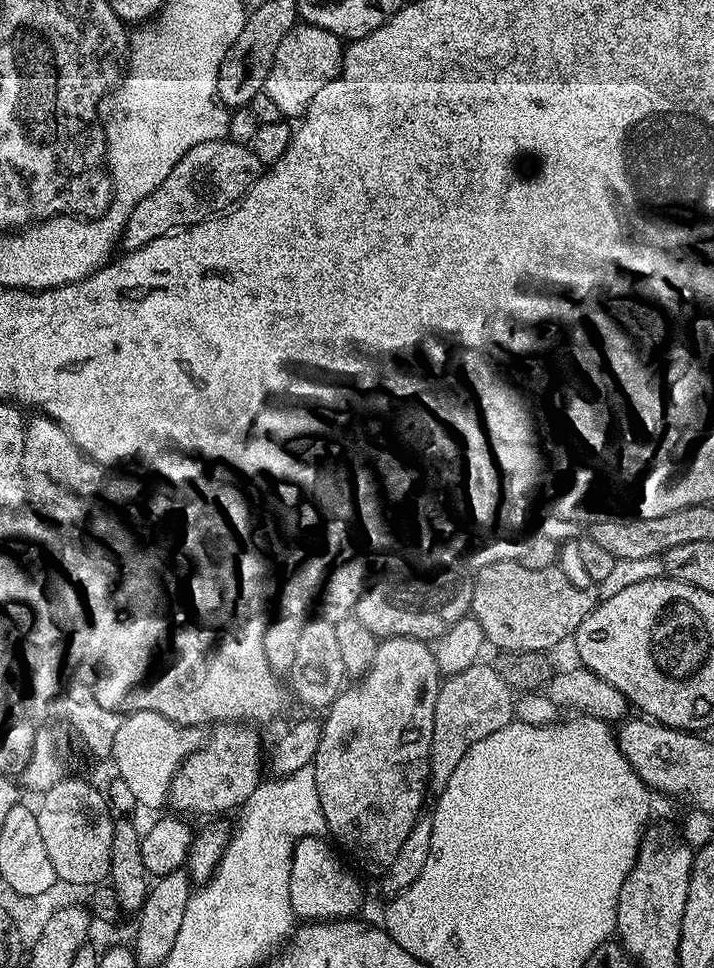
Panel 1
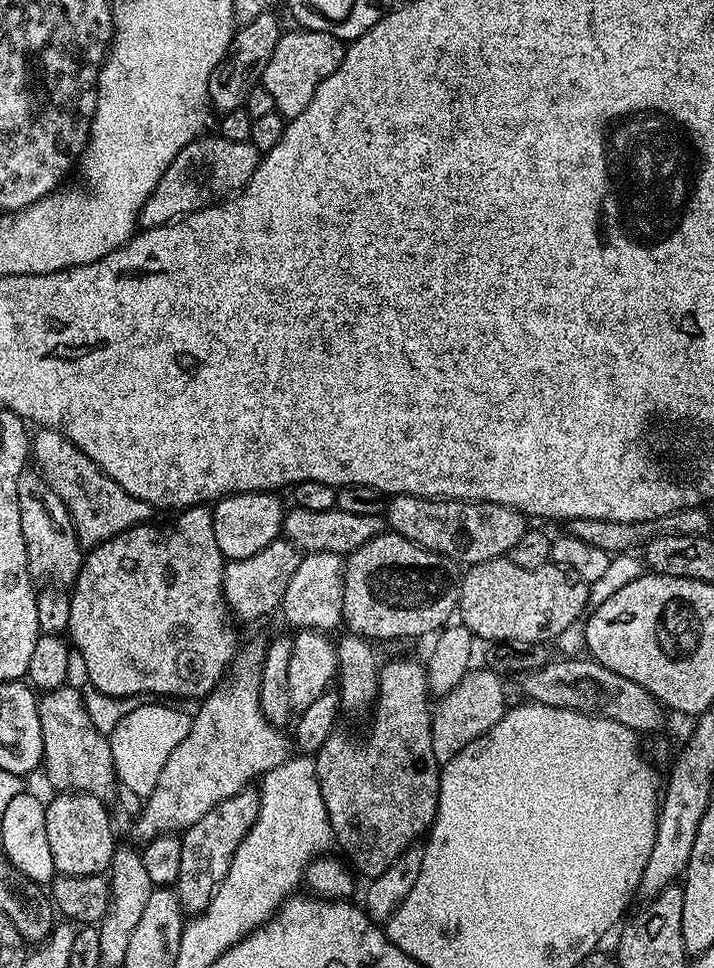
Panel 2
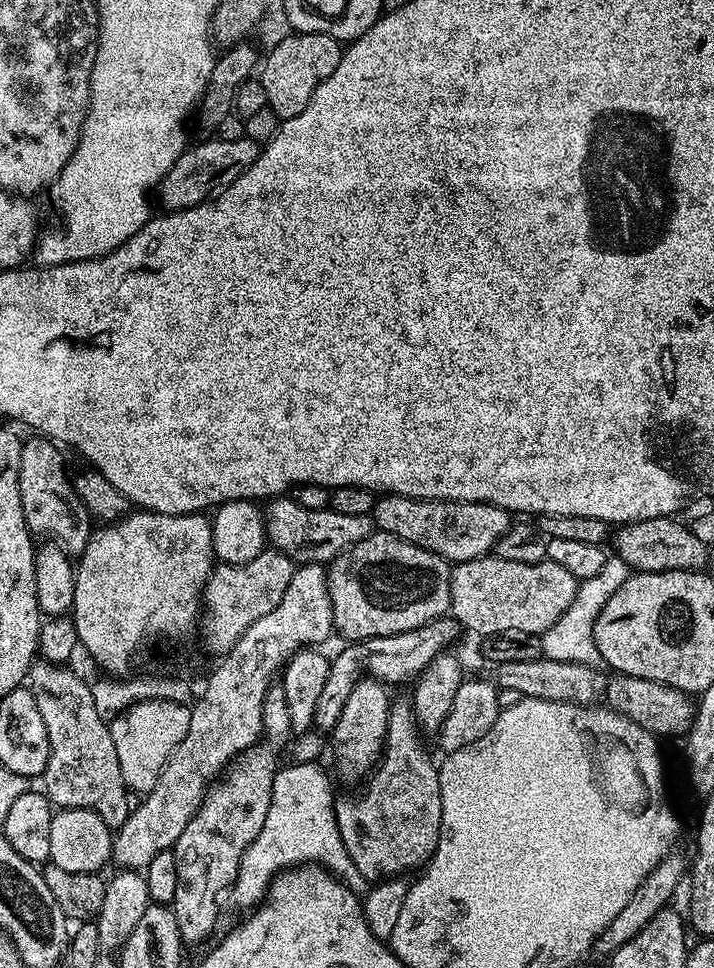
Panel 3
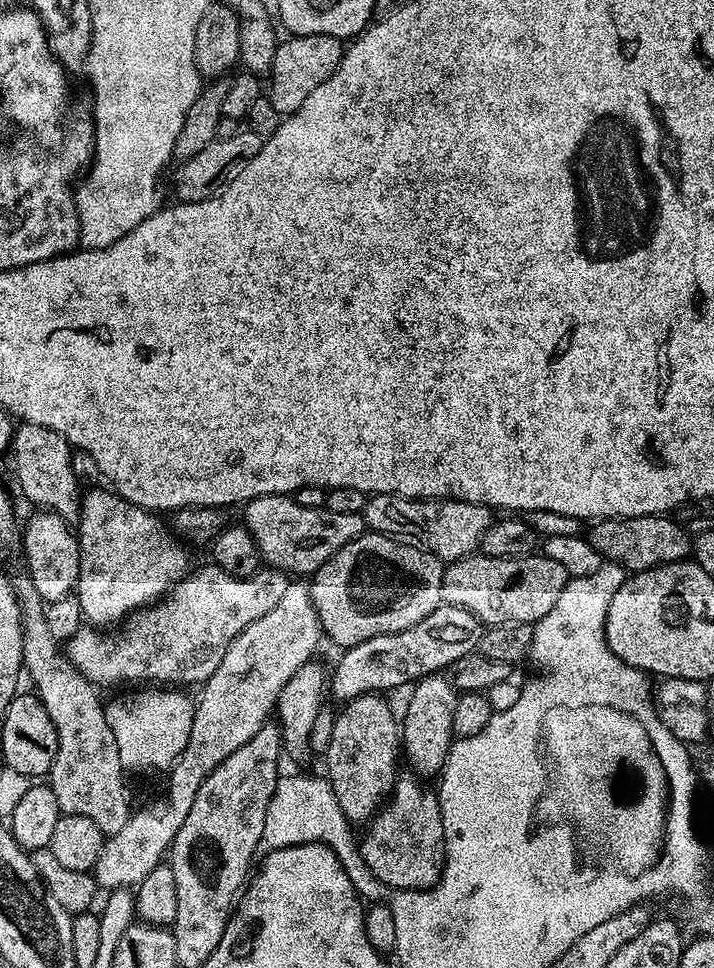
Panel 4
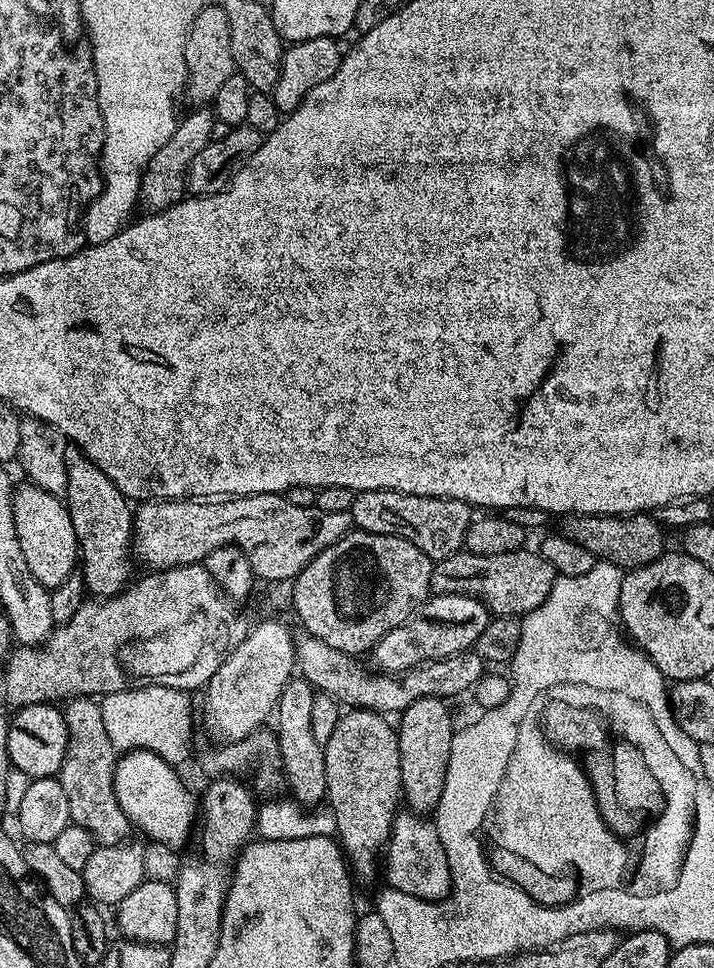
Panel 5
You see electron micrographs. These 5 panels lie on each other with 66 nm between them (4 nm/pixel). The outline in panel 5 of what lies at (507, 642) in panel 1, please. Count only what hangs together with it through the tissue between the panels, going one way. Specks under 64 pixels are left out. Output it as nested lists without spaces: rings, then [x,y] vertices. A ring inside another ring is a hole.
[[[467,550],[455,552],[445,560],[433,563],[430,586],[437,596],[462,594],[481,600],[493,617],[515,616],[523,618],[538,610],[550,594],[558,573],[550,562],[541,558],[539,551],[521,550],[506,554],[474,554]]]

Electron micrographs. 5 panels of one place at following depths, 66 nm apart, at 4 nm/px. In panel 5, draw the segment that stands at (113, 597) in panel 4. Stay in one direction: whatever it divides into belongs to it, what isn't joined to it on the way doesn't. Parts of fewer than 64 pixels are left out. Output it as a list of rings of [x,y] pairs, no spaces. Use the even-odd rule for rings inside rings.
[[[70,446],[66,450],[66,486],[62,496],[68,505],[70,522],[74,522],[74,534],[76,535],[78,556],[82,561],[85,589],[96,598],[117,596],[133,579],[132,564],[134,565],[134,560],[130,555],[133,505],[128,497],[122,495],[118,490],[118,486],[114,486],[114,482],[110,482],[110,478],[106,478],[104,471],[82,449],[75,446]]]

